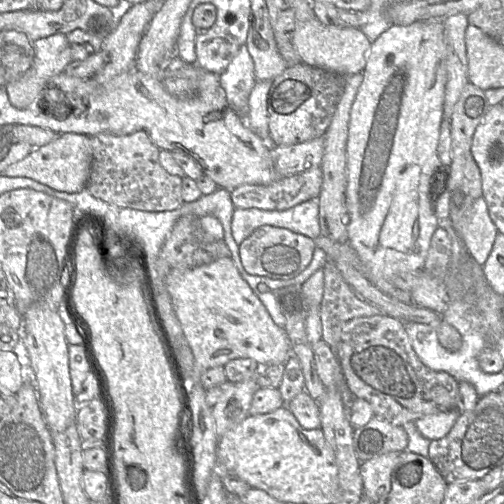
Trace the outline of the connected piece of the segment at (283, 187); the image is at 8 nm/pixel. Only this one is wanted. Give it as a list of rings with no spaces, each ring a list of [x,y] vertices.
[[[320,166],[277,179],[268,185],[244,184],[230,192],[234,208],[284,211],[320,195],[323,175]]]

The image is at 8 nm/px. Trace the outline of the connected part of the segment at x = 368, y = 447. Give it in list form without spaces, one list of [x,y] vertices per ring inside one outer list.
[[[374,416],[366,425],[354,429],[353,447],[360,463],[389,452],[403,452],[408,444],[408,436],[403,426],[393,425],[389,421]]]

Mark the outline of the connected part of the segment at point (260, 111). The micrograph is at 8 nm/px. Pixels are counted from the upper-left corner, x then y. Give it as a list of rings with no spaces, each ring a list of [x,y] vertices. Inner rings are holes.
[[[257,81],[249,98],[247,124],[271,150],[276,147],[269,132],[268,96],[273,81]]]

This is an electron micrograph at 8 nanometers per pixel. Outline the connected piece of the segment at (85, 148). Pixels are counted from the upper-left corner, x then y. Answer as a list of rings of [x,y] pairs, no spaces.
[[[62,133],[53,141],[34,148],[22,160],[8,166],[1,173],[1,176],[26,177],[58,191],[77,193],[86,188],[92,161],[93,153],[90,136],[77,133]]]

